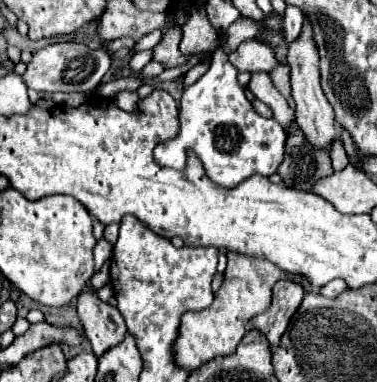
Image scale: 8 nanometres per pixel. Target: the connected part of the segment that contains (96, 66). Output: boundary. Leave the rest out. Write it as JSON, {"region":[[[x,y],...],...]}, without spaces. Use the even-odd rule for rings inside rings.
{"region":[[[53,43],[47,45],[43,49],[39,49],[31,63],[27,65],[27,73],[23,75],[23,81],[27,87],[35,89],[35,91],[83,91],[89,93],[93,91],[103,75],[109,71],[111,67],[111,57],[105,51],[95,51],[89,49],[85,43]]]}

